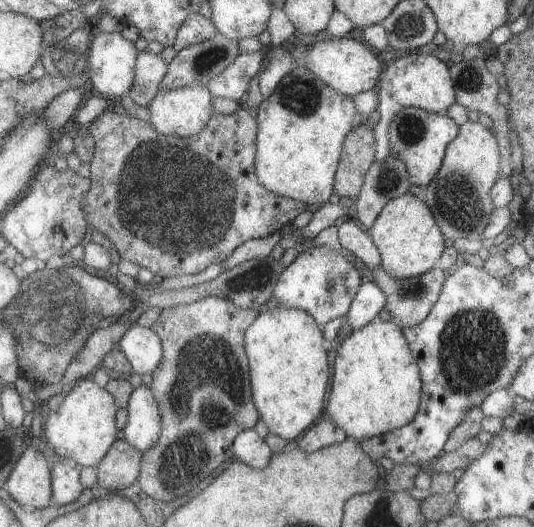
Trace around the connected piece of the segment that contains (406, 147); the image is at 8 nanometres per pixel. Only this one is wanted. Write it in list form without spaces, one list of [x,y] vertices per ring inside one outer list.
[[[405,106],[401,108],[387,126],[389,152],[397,154],[404,163],[408,183],[417,187],[432,183],[441,167],[445,146],[457,136],[457,124],[445,114],[432,114],[425,110]]]

